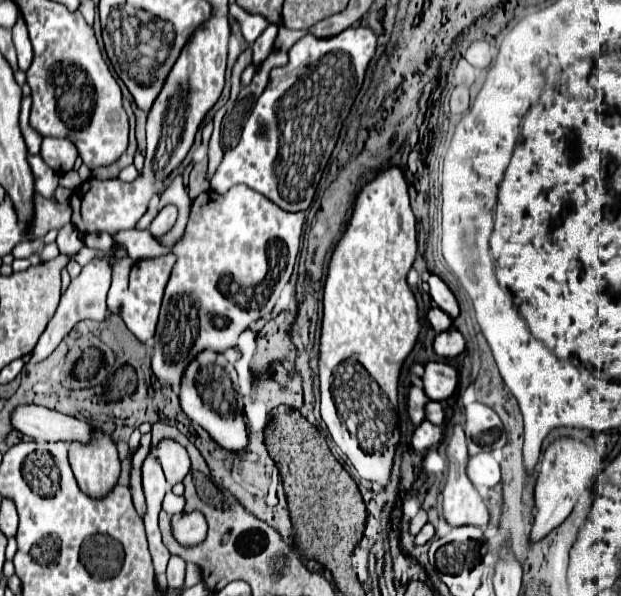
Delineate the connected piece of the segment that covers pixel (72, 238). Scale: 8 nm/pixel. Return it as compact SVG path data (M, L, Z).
M72 223L59 229L56 243L61 254L71 257L80 251L84 242L78 238L78 235L79 231Z

